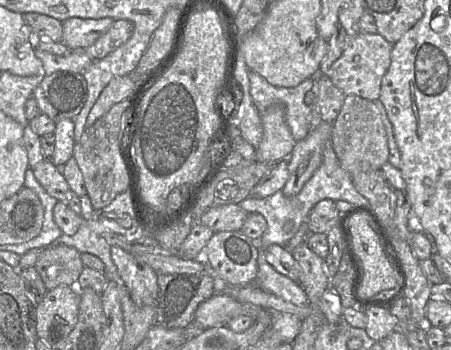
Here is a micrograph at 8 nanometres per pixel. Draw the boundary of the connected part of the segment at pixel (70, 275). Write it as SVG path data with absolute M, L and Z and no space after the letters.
M52 244L43 248L34 266L48 290L59 285L76 287L85 267L81 253L76 248L64 244Z

